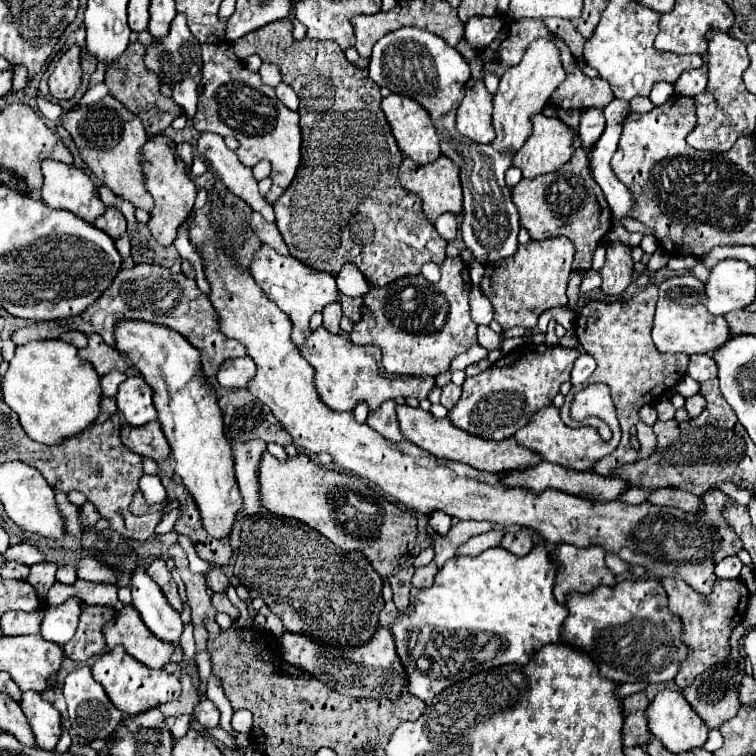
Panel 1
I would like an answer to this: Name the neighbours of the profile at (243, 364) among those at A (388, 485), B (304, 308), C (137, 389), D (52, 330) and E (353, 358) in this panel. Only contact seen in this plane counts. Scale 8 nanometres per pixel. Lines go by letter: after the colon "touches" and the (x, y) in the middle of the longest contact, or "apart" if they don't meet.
A: touches (254, 366)
B: apart
C: apart
D: touches (228, 359)
E: apart

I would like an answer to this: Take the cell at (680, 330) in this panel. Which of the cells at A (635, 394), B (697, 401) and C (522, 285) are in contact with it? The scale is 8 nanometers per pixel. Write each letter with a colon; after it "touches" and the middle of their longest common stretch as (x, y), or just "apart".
A: touches (651, 328)
B: apart
C: apart

